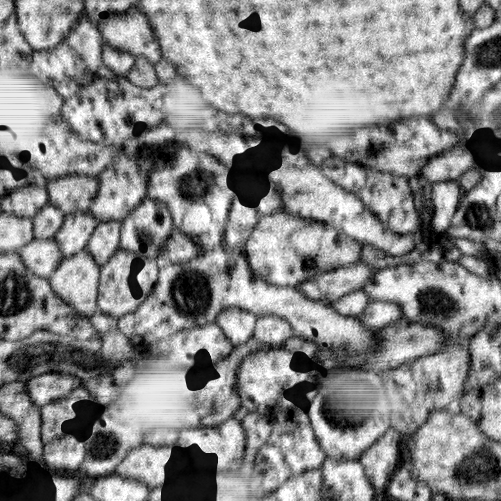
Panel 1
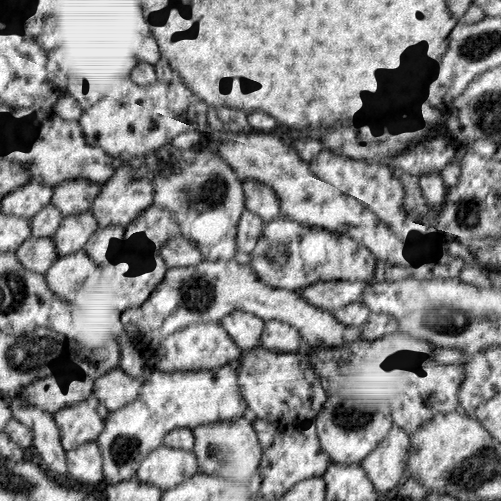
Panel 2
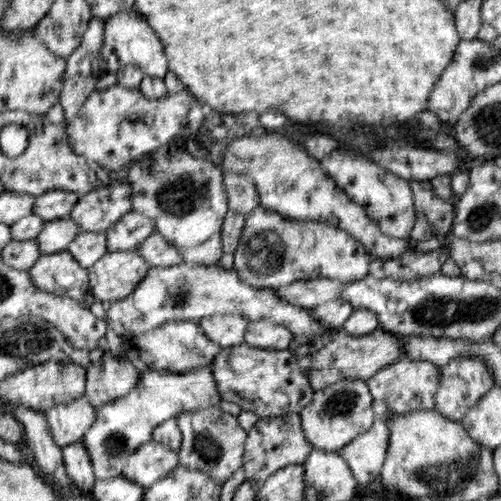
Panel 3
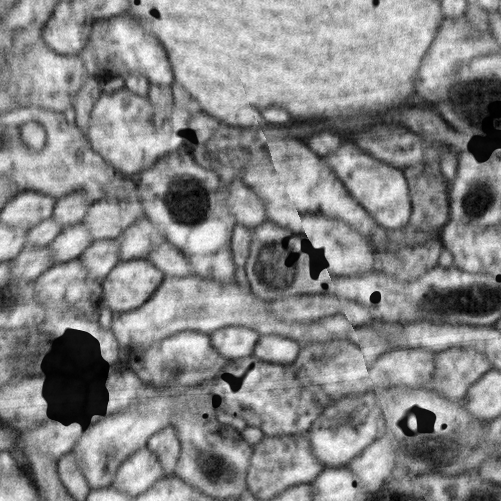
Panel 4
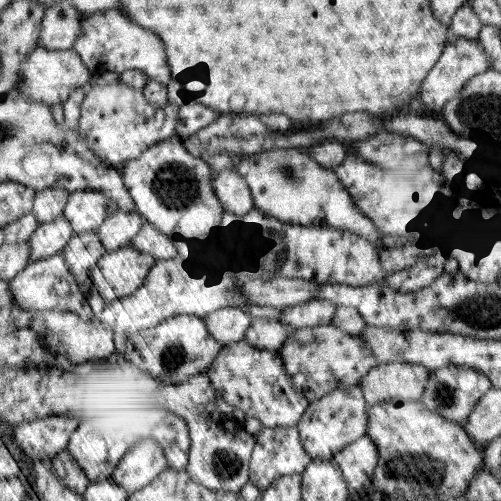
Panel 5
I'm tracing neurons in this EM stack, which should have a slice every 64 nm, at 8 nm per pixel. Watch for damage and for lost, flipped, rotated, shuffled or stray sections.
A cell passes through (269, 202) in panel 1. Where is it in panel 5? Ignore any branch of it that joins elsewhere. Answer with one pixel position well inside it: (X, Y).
(236, 197)

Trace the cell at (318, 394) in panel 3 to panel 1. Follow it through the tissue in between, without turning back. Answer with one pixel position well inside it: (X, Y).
(349, 415)

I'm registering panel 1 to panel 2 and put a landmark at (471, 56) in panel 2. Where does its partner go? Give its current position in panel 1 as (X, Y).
(481, 64)

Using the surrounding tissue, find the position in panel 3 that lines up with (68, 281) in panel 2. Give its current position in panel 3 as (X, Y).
(58, 275)

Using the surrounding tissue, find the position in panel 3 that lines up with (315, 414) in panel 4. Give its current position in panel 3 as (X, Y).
(305, 398)

